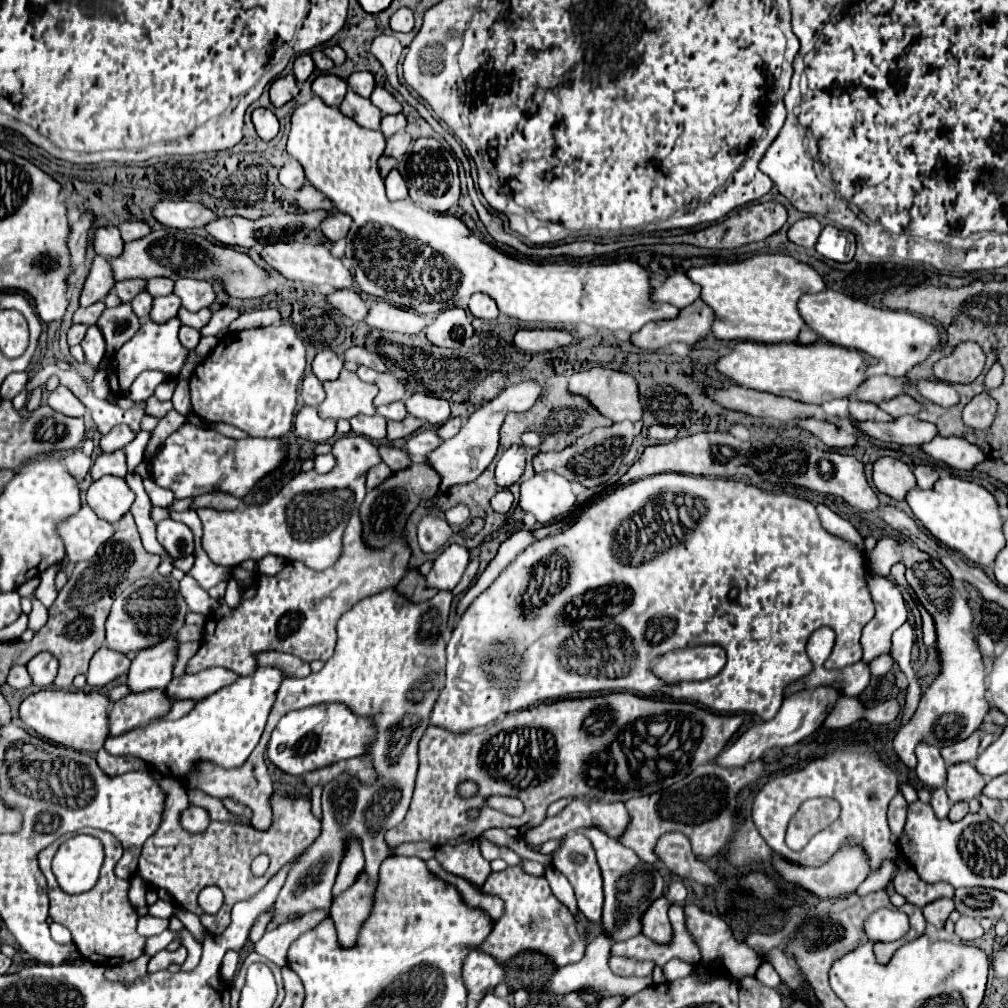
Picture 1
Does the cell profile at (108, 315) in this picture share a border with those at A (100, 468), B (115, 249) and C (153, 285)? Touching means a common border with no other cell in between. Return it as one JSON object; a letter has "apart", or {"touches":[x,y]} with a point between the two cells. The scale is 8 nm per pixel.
{"A":"apart","B":"apart","C":"apart"}

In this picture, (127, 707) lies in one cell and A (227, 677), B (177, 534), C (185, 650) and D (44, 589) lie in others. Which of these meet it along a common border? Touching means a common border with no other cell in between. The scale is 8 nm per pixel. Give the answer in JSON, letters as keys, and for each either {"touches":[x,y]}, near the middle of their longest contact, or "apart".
{"A":{"touches":[166,695]},"B":"apart","C":"apart","D":"apart"}

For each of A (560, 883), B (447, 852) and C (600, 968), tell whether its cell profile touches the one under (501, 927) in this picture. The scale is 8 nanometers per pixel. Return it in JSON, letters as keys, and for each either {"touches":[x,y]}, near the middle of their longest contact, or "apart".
{"A":{"touches":[558,899]},"B":{"touches":[485,880]},"C":{"touches":[576,961]}}

